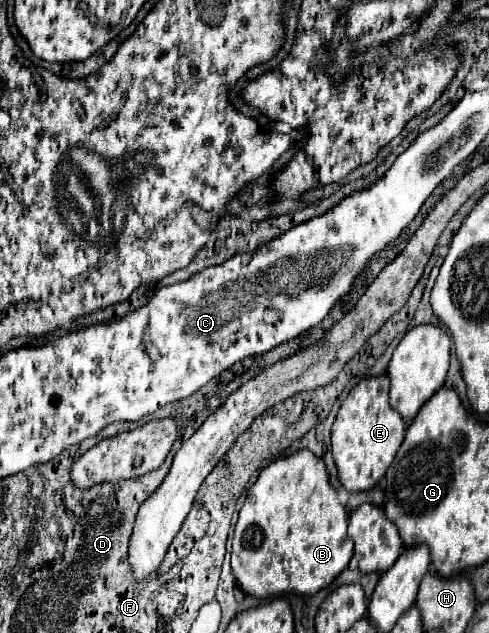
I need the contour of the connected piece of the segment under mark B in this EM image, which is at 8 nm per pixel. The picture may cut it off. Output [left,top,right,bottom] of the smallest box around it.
[232,449,354,599]

